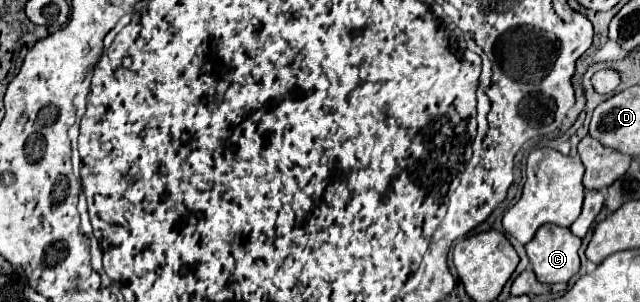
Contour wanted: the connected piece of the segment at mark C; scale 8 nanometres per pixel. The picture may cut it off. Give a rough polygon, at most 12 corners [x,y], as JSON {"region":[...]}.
{"region":[[544,224],[526,244],[542,284],[580,270],[580,238]]}

